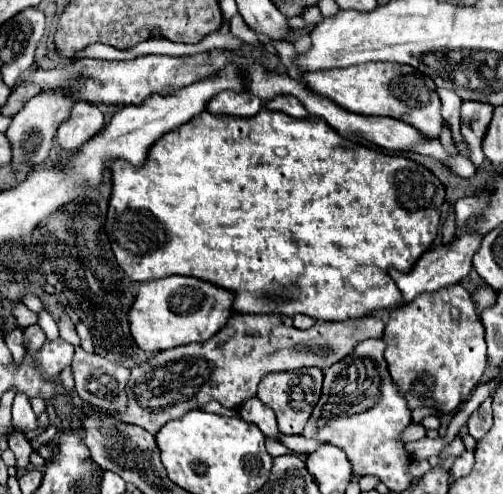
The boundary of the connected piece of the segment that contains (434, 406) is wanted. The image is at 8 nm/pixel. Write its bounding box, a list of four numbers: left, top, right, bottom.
[383,284,487,416]

